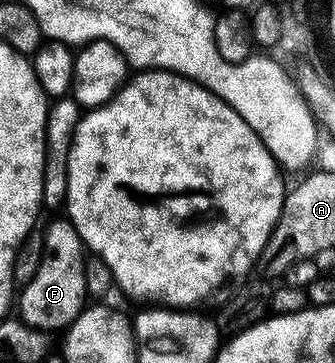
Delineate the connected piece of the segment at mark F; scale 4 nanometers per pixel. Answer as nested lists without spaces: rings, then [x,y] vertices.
[[[67,217],[51,220],[43,227],[43,234],[45,236],[43,261],[39,265],[39,273],[35,273],[35,277],[31,277],[31,281],[20,288],[19,318],[28,327],[38,327],[41,331],[57,333],[57,330],[60,332],[76,321],[78,313],[86,306],[83,269],[87,248],[81,242],[75,225]]]

